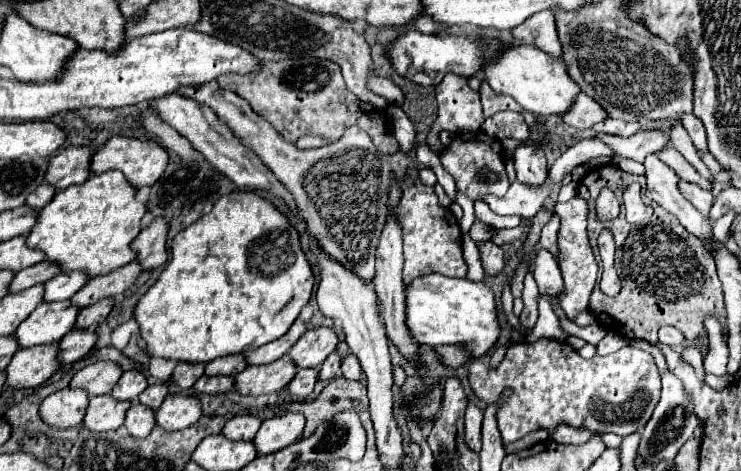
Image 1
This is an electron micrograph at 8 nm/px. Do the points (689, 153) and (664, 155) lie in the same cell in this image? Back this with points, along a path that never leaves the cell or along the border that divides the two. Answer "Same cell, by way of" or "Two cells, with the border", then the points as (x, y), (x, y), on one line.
Two cells, with the border (671, 144), (679, 153), (683, 154), (683, 157), (695, 167), (703, 178), (712, 182)

